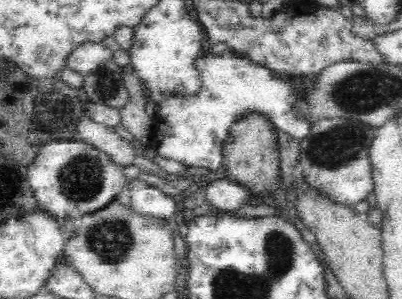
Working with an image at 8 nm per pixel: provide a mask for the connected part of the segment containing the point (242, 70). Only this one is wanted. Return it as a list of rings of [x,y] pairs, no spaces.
[[[200,52],[196,60],[196,69],[200,71],[202,87],[194,98],[164,98],[158,103],[158,112],[154,118],[154,138],[150,148],[156,152],[156,156],[164,160],[176,160],[183,165],[203,166],[210,170],[217,170],[223,165],[222,147],[229,136],[230,128],[234,122],[238,122],[249,114],[255,112],[268,122],[271,122],[277,131],[287,132],[297,141],[301,141],[312,130],[312,117],[304,115],[300,111],[300,104],[304,102],[306,94],[312,92],[313,80],[310,78],[283,78],[270,69],[258,66],[245,58],[236,58],[231,53],[225,52],[220,55]]]

